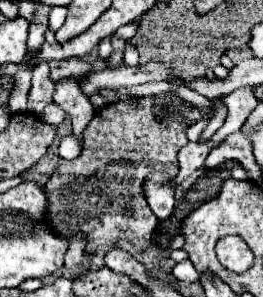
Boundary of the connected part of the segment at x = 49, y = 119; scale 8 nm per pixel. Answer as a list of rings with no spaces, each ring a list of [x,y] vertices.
[[[51,103],[45,108],[42,120],[48,124],[58,126],[63,121],[63,115],[65,115],[64,110],[57,104]]]

